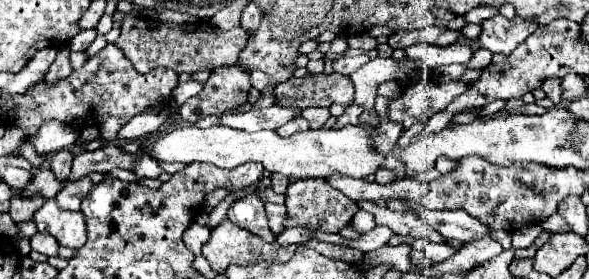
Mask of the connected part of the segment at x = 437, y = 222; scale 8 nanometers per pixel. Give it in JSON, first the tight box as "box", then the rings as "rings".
{"box":[405,201,489,243],"rings":[[[415,201],[405,203],[419,213],[421,219],[425,219],[435,231],[439,231],[445,239],[459,239],[463,243],[469,243],[473,239],[481,239],[483,235],[489,235],[489,229],[469,217],[465,211],[431,211],[423,209],[423,205],[415,205]]]}

